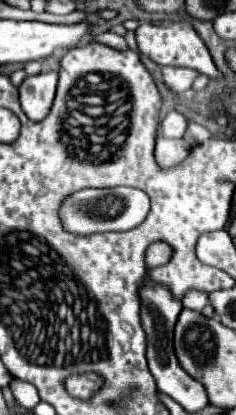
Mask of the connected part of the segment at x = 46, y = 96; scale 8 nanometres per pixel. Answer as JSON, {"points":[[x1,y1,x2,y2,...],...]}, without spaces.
{"points":[[56,71,38,73,24,79,24,83,20,85,20,103,28,119,42,121,50,113,56,95,56,83,58,83]]}

